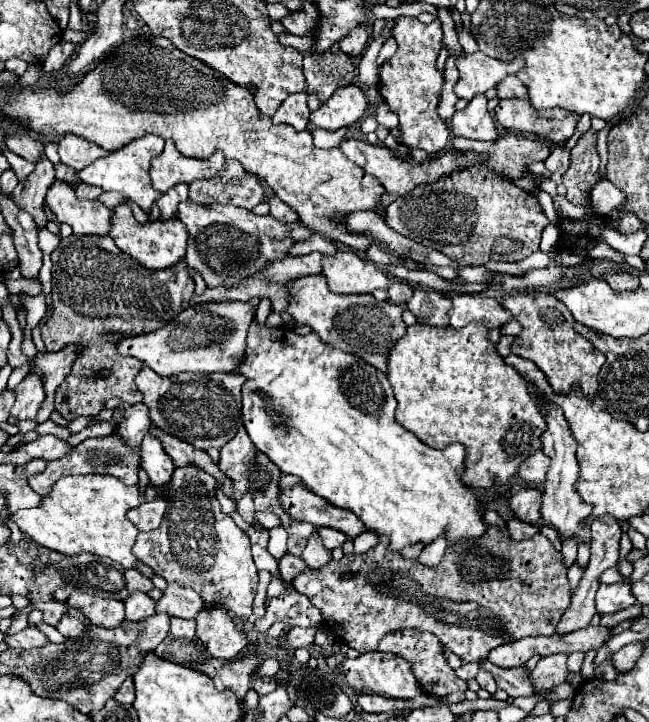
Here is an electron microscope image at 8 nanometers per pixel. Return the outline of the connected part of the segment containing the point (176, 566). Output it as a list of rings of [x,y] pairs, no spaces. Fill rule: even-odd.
[[[175,468],[167,500],[169,506],[161,526],[137,536],[135,556],[167,582],[193,588],[203,602],[225,604],[235,616],[249,618],[257,594],[257,566],[251,558],[247,534],[219,508],[215,480],[199,468]],[[191,488],[197,488],[199,496],[187,496]]]

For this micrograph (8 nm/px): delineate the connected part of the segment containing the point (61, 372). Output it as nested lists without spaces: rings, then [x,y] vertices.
[[[71,346],[59,352],[37,352],[31,358],[33,362],[31,372],[41,372],[41,376],[45,376],[46,398],[36,416],[38,423],[47,421],[55,410],[55,390],[61,384],[61,380],[67,378],[73,358],[75,358],[75,350]]]

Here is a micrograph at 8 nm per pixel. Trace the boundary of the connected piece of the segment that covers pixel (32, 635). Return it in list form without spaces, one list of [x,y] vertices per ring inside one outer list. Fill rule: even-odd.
[[[25,628],[13,636],[5,636],[5,642],[9,644],[9,648],[31,650],[31,648],[43,648],[45,644],[49,644],[49,638],[39,628]]]

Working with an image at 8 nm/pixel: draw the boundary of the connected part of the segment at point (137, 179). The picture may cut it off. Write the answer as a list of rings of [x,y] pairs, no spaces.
[[[153,134],[145,136],[145,138],[139,138],[139,140],[133,140],[131,144],[123,146],[123,148],[119,148],[115,152],[109,152],[105,158],[97,158],[93,164],[89,164],[81,172],[77,172],[77,176],[79,176],[81,182],[93,184],[93,186],[101,186],[103,190],[121,192],[131,202],[135,202],[143,212],[149,214],[151,208],[153,208],[153,204],[161,196],[153,188],[153,184],[151,184],[149,168],[151,168],[151,158],[157,156],[163,150],[163,144],[165,144],[165,140],[159,138],[159,136],[153,136]]]

